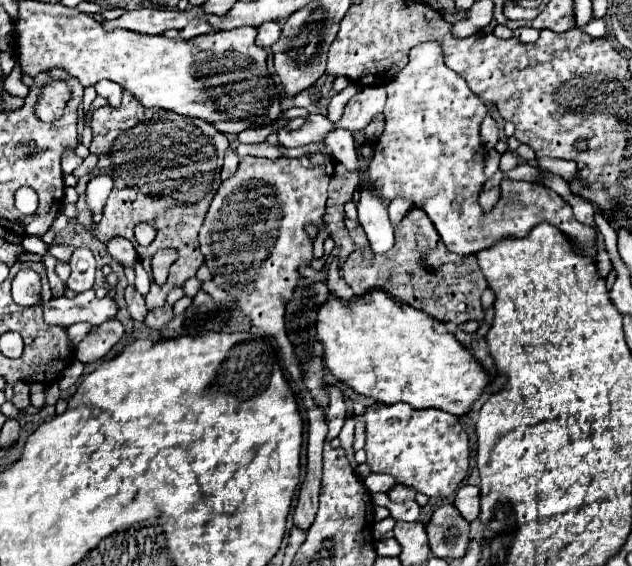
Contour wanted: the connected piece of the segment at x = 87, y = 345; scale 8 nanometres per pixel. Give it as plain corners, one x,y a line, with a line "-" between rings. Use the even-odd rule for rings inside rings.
108,320
102,322
96,334
88,334
80,344
78,344
78,354
76,358
84,364
100,360
110,352
110,348
122,338
124,326
118,320

